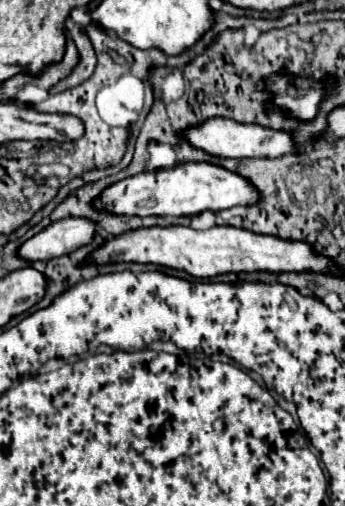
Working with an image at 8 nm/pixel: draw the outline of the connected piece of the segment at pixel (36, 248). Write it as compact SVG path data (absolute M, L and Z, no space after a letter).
M68 217L48 225L44 231L28 239L20 247L20 257L28 261L48 261L60 255L68 255L88 243L92 243L98 231L98 223L86 217Z

